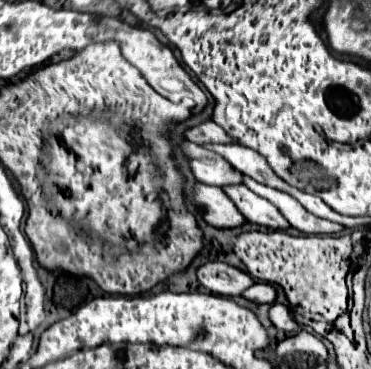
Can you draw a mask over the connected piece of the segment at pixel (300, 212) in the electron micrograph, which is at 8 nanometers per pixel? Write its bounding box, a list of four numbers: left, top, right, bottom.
[242,175,344,235]

